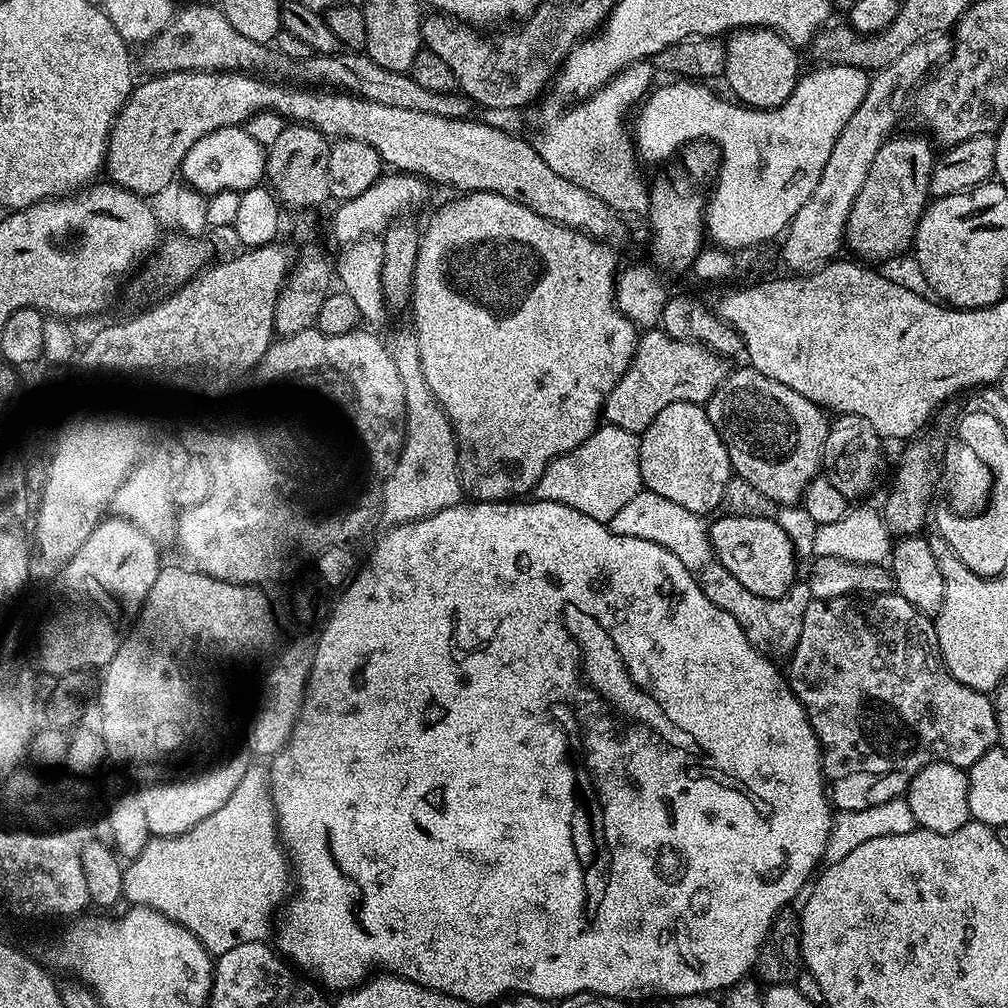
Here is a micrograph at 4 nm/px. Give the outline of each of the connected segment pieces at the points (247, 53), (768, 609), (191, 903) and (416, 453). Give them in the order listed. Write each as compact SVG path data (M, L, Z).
M192 4L173 15L172 20L157 34L155 38L143 45L144 64L149 73L166 72L222 72L239 70L251 73L260 72L262 68L281 72L288 76L297 68L298 75L308 80L326 80L337 89L348 94L355 94L365 100L373 100L382 106L398 106L402 110L418 110L422 114L438 114L447 120L463 120L471 117L474 105L463 92L439 92L426 90L426 86L418 86L408 72L391 72L378 62L374 62L366 54L337 50L330 56L313 54L309 60L297 64L283 56L275 47L259 44L245 38L230 26L223 11L219 7L211 8L208 4Z
M718 562L700 569L698 579L706 598L710 598L718 610L726 610L726 614L730 614L730 618L742 626L742 634L746 634L748 641L762 655L776 662L791 657L792 651L798 646L798 638L802 638L802 618L806 618L806 606L810 606L813 599L806 582L793 584L789 592L778 598L762 598L746 590L746 586L742 586L742 582L738 582L738 578L734 578L734 574L730 574L726 566Z
M249 770L222 810L210 814L210 818L184 836L156 838L148 843L144 853L124 868L123 899L138 908L153 908L190 930L209 954L219 958L226 950L245 944L247 940L264 942L269 939L268 923L285 903L288 884L290 888L290 861L280 843L280 829L276 827L272 785L265 773L263 776L256 770Z
M408 338L401 342L397 348L391 349L392 361L394 366L398 370L398 378L402 378L402 394L404 395L404 445L400 448L400 454L396 462L395 468L392 469L382 493L382 520L386 523L392 524L388 526L399 526L402 524L409 524L415 520L421 520L427 516L433 516L438 514L438 510L446 510L450 506L461 503L462 489L460 486L460 467L458 466L458 450L456 449L456 435L452 429L452 424L446 418L446 414L442 410L440 403L434 398L434 394L430 394L430 386L426 386L426 374L422 374L422 362L420 361L420 355L416 349L415 339Z

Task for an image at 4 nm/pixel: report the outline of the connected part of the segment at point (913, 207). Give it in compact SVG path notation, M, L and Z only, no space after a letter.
M896 134L885 140L878 150L874 166L870 166L870 174L866 174L866 182L862 182L858 198L854 198L854 206L844 227L844 244L856 255L853 257L864 262L892 260L913 247L916 225L930 203L928 187L934 155L933 145L925 140L920 136Z

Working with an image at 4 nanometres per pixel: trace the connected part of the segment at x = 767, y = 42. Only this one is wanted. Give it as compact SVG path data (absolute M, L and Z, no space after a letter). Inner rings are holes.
M738 28L727 37L723 79L732 87L731 95L750 108L777 108L790 98L802 75L797 49L772 28Z

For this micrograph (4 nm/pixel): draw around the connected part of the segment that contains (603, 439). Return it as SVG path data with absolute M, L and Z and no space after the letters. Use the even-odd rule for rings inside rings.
M605 423L591 432L586 442L546 466L542 478L538 478L534 496L537 500L570 506L586 514L586 518L607 522L641 491L639 435Z

